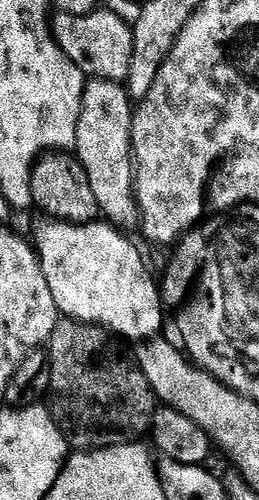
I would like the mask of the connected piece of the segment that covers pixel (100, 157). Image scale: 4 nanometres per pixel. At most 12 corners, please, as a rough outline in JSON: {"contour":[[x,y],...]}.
{"contour":[[85,85],[74,157],[100,214],[138,218],[132,185],[133,99]]}

